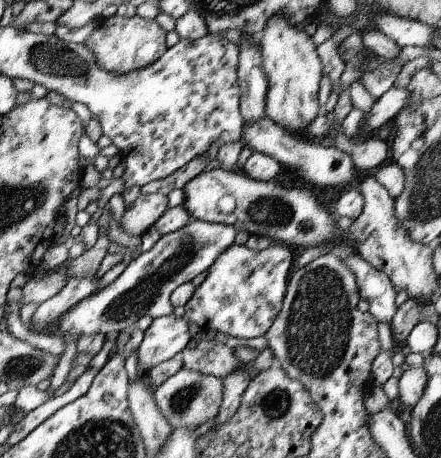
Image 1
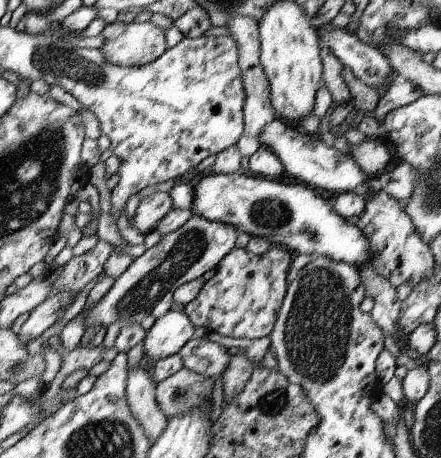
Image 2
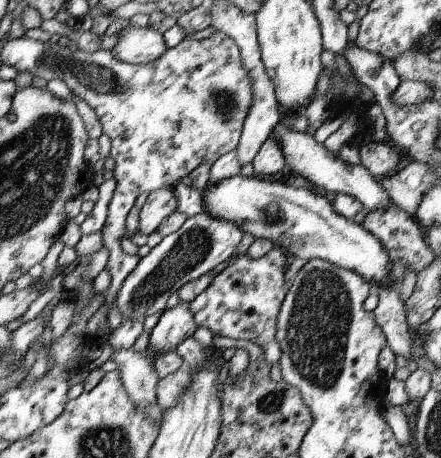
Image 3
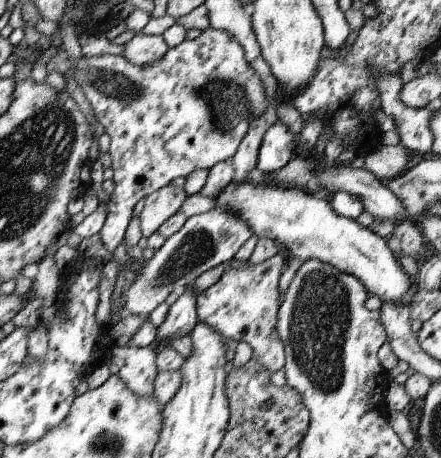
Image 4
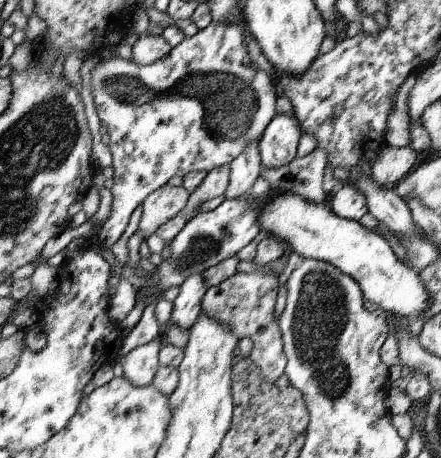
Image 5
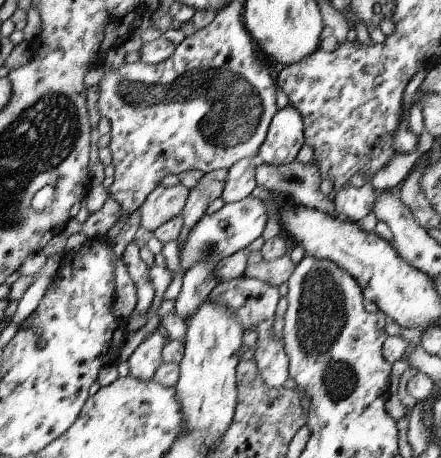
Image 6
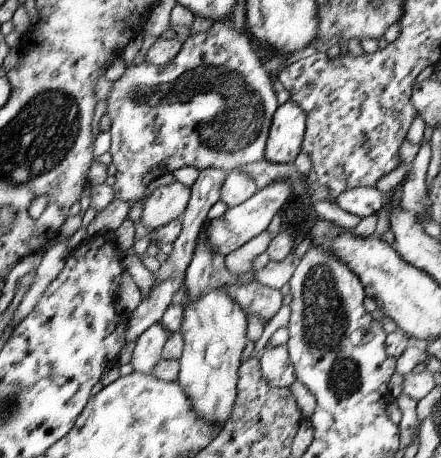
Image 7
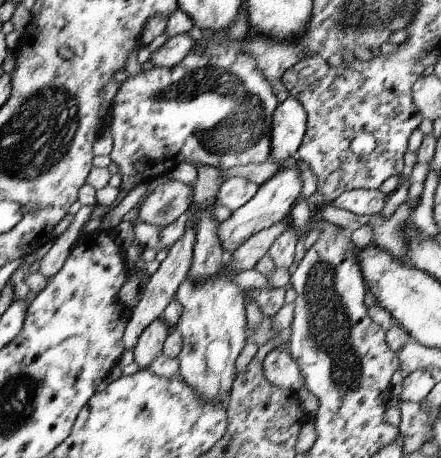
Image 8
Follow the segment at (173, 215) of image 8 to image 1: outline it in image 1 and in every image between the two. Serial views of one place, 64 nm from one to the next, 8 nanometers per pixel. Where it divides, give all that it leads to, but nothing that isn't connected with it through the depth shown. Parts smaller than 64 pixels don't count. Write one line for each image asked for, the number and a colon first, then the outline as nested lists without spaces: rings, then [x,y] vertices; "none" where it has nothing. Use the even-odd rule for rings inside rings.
1: [[[163,194],[139,196],[139,200],[125,212],[123,218],[125,234],[133,238],[141,238],[145,232],[149,232],[149,228],[153,228],[153,224],[161,218],[161,214],[169,210],[167,206],[169,200]]]
2: [[[157,190],[157,192],[151,192],[149,196],[145,196],[141,202],[139,202],[139,208],[135,212],[135,216],[131,218],[131,228],[139,230],[143,236],[147,236],[151,230],[157,230],[157,224],[159,220],[169,212],[173,210],[173,200],[167,192],[163,190]]]
3: [[[159,188],[151,192],[139,210],[139,230],[141,236],[149,236],[157,232],[157,226],[177,210],[179,198],[175,196],[175,188]]]
4: [[[171,184],[159,188],[157,192],[149,194],[143,202],[143,210],[139,214],[139,230],[143,238],[149,238],[157,232],[157,228],[169,220],[175,212],[181,210],[185,204],[187,194],[183,188],[173,188]]]
5: [[[161,186],[153,190],[141,204],[141,220],[139,220],[139,234],[147,238],[155,234],[155,230],[175,218],[187,202],[189,194],[183,186]]]
6: [[[175,184],[171,188],[163,188],[163,186],[153,188],[153,192],[149,192],[149,196],[139,208],[141,214],[139,228],[151,234],[165,222],[177,218],[187,202],[187,196],[189,196],[189,188],[185,188],[183,184]]]
7: [[[173,182],[169,186],[159,186],[157,190],[151,192],[151,196],[147,196],[143,200],[143,208],[141,208],[141,224],[147,230],[159,230],[165,224],[173,222],[175,218],[179,218],[191,198],[191,188],[181,184],[181,182]]]

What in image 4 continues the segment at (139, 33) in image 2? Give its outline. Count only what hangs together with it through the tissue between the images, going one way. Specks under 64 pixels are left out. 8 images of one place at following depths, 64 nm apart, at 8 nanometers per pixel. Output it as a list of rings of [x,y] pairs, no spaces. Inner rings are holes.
[[[135,34],[123,46],[123,58],[133,66],[145,66],[145,64],[153,64],[155,60],[161,60],[167,50],[169,48],[165,46],[161,36]]]

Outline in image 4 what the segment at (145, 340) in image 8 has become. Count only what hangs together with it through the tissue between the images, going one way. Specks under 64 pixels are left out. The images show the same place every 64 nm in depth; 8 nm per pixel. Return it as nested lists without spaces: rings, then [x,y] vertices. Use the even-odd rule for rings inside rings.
[[[151,344],[145,348],[129,348],[129,350],[115,350],[111,356],[111,362],[117,366],[117,378],[137,396],[151,396],[153,394],[153,382],[157,378],[157,348],[159,344]]]

